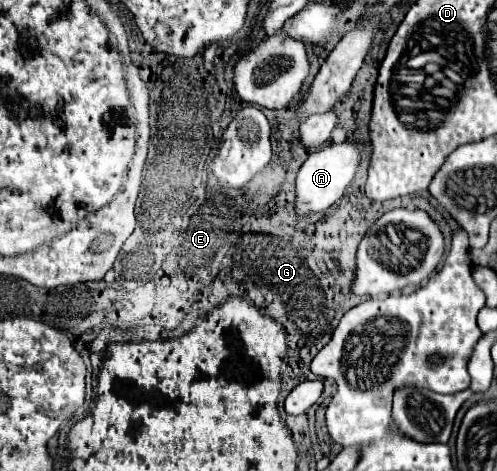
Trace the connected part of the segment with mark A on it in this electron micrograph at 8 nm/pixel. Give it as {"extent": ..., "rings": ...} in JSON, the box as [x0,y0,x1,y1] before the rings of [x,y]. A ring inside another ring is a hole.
{"extent":[295,143,361,217],"rings":[[[339,143],[339,145],[325,145],[321,151],[315,151],[309,155],[309,159],[301,165],[295,181],[295,213],[299,217],[321,213],[329,209],[335,201],[339,201],[345,193],[345,187],[355,177],[359,165],[361,165],[361,151],[355,143]]]}

